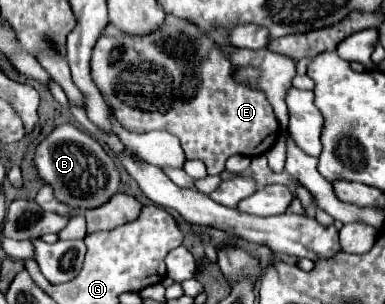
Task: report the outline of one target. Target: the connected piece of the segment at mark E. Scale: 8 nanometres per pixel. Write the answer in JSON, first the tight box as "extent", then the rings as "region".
{"extent":[90,16,279,176],"region":[[[167,16],[165,24],[157,28],[157,32],[149,32],[149,36],[129,36],[119,28],[113,28],[113,24],[107,24],[93,48],[90,67],[93,82],[103,86],[105,102],[127,130],[139,134],[149,130],[167,130],[175,134],[183,144],[185,156],[189,156],[189,160],[203,160],[211,176],[221,174],[225,170],[225,160],[233,154],[265,154],[279,136],[279,122],[267,96],[259,88],[233,80],[233,64],[223,54],[221,46],[201,32],[201,28],[191,20]]]}

